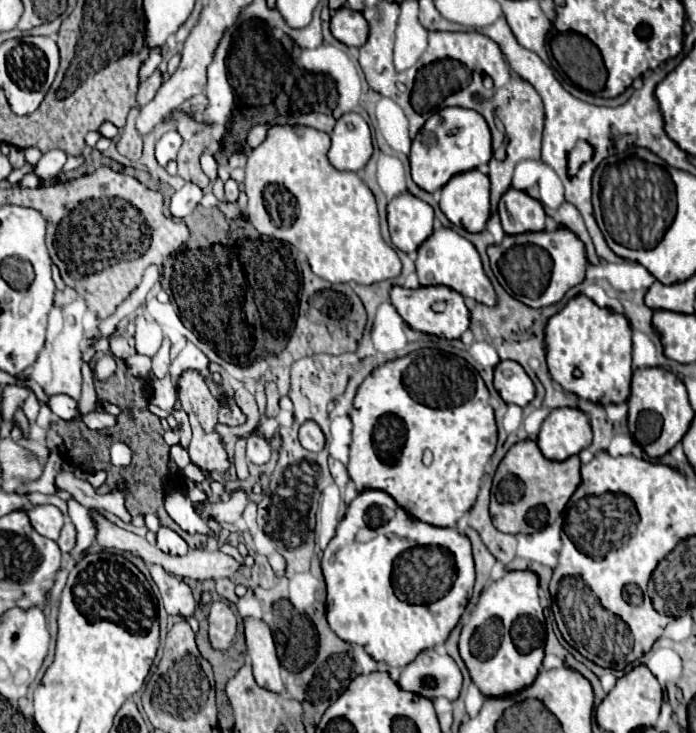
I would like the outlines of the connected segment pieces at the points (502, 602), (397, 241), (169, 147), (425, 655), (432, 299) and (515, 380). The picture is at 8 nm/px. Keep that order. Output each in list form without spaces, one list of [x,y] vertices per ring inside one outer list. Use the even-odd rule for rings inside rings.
[[[507,571],[481,593],[473,617],[461,631],[461,657],[471,679],[487,697],[511,695],[527,687],[541,669],[545,617],[537,589],[539,579],[533,571]]]
[[[405,191],[389,201],[387,223],[393,245],[411,253],[433,233],[433,207]]]
[[[173,129],[173,131],[167,131],[161,139],[159,139],[159,143],[157,143],[157,147],[155,147],[155,157],[157,157],[157,161],[159,161],[159,165],[167,165],[171,159],[175,159],[177,157],[177,151],[179,151],[179,147],[181,147],[181,135]]]
[[[433,649],[421,651],[401,673],[399,685],[427,699],[447,697],[455,701],[461,691],[461,671],[449,655],[439,655]]]
[[[395,285],[391,289],[391,303],[403,317],[403,321],[423,333],[431,333],[445,339],[459,339],[469,329],[469,311],[463,303],[463,295],[449,291],[449,287],[417,287],[405,289]]]
[[[501,361],[495,369],[495,389],[507,403],[525,407],[535,397],[535,385],[517,361]]]

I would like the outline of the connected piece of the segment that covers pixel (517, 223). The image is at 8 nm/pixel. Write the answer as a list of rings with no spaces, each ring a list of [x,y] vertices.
[[[509,187],[509,191],[501,195],[497,211],[501,217],[501,225],[509,235],[545,229],[543,205],[533,197],[529,197],[525,191]]]

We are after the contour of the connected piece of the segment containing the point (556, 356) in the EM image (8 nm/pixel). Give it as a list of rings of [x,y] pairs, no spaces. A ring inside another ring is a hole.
[[[577,295],[567,301],[567,305],[549,319],[545,325],[545,353],[547,365],[553,381],[557,381],[565,391],[579,395],[581,399],[591,399],[595,403],[623,403],[630,395],[631,385],[631,325],[625,315],[595,305],[587,295]],[[579,369],[581,377],[575,377],[573,371]]]

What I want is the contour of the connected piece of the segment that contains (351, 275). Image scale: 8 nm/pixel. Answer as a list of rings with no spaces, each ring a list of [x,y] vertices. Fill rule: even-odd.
[[[273,123],[267,129],[265,141],[253,149],[245,165],[245,193],[249,197],[247,219],[251,225],[273,239],[287,241],[303,251],[315,275],[331,283],[361,283],[371,285],[377,281],[393,279],[401,273],[401,261],[397,253],[383,241],[379,231],[379,213],[371,189],[353,171],[339,171],[327,159],[329,135],[307,127]]]

